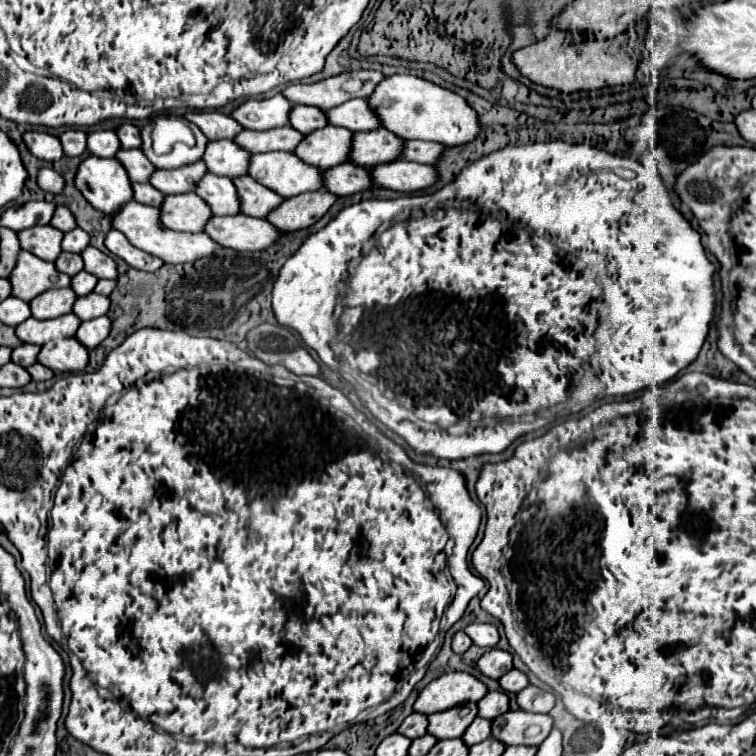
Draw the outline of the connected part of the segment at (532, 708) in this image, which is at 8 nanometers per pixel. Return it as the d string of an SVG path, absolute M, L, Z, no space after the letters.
M528 685L518 693L518 705L530 713L550 713L556 703L556 695L552 691L544 691L540 687Z

